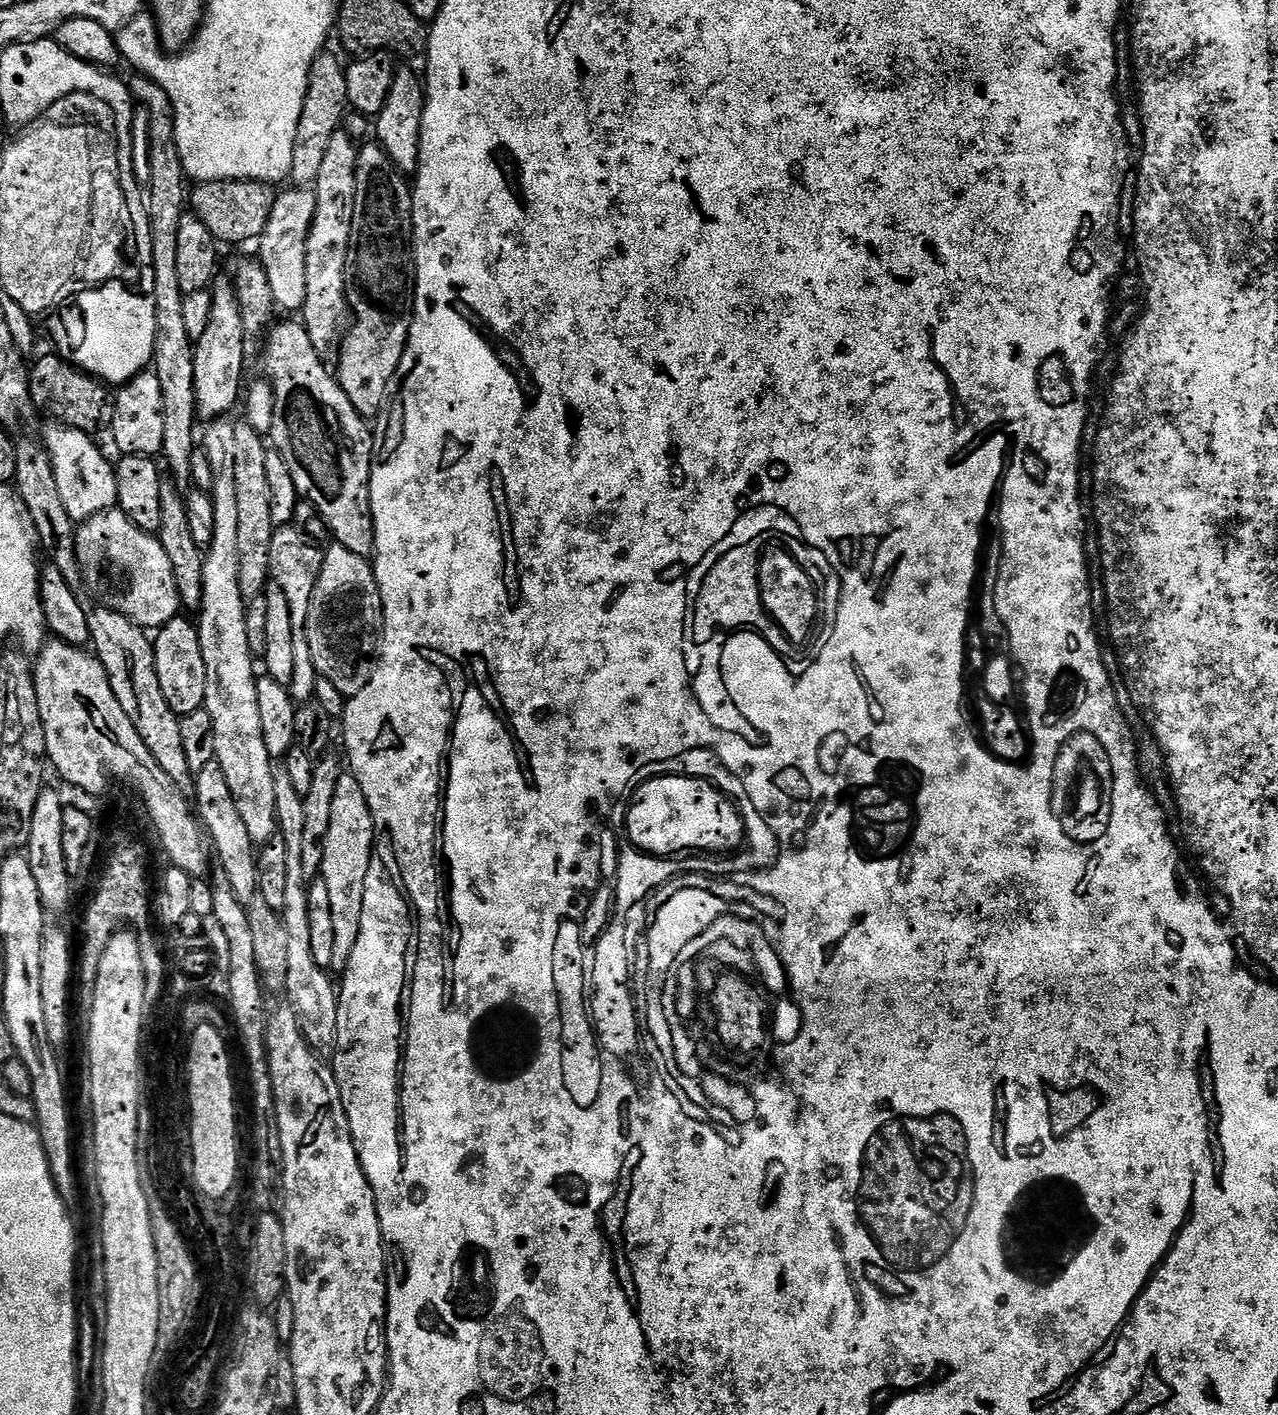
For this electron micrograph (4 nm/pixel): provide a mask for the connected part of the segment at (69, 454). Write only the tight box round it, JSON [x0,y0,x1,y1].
[42,423,118,522]

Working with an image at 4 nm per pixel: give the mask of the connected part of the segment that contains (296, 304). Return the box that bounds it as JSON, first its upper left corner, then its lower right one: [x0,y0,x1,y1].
[258,186,316,314]

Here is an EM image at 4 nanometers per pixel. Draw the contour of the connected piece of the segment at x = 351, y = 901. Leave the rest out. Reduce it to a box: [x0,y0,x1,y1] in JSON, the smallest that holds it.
[320,774,376,970]

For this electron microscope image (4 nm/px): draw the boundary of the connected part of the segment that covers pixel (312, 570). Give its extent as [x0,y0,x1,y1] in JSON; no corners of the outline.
[270,526,324,702]

